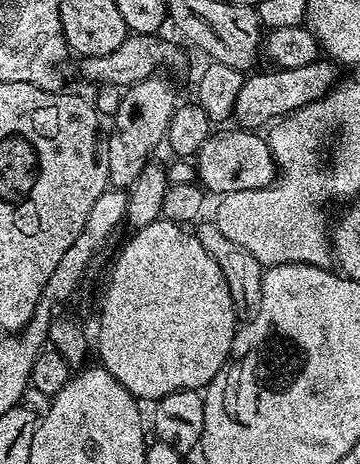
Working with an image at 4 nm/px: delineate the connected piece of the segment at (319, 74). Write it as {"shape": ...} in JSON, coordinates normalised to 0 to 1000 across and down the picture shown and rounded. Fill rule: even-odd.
{"shape":[[[889,127],[858,136],[847,144],[814,144],[811,149],[756,147],[753,157],[719,157],[708,153],[678,172],[669,196],[658,205],[658,231],[647,254],[650,267],[667,278],[719,282],[750,272],[814,241],[817,235],[847,231],[872,218],[889,218],[933,190],[947,159],[917,129]]]}

